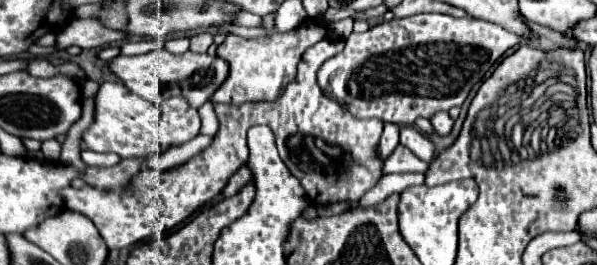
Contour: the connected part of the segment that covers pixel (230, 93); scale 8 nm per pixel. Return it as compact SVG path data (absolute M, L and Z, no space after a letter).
M306 19L292 31L272 33L262 39L244 39L228 33L224 43L218 47L218 57L230 63L230 75L212 95L212 101L226 105L242 105L246 101L276 101L278 93L284 91L290 81L294 81L302 53L326 37L328 29L316 19Z

